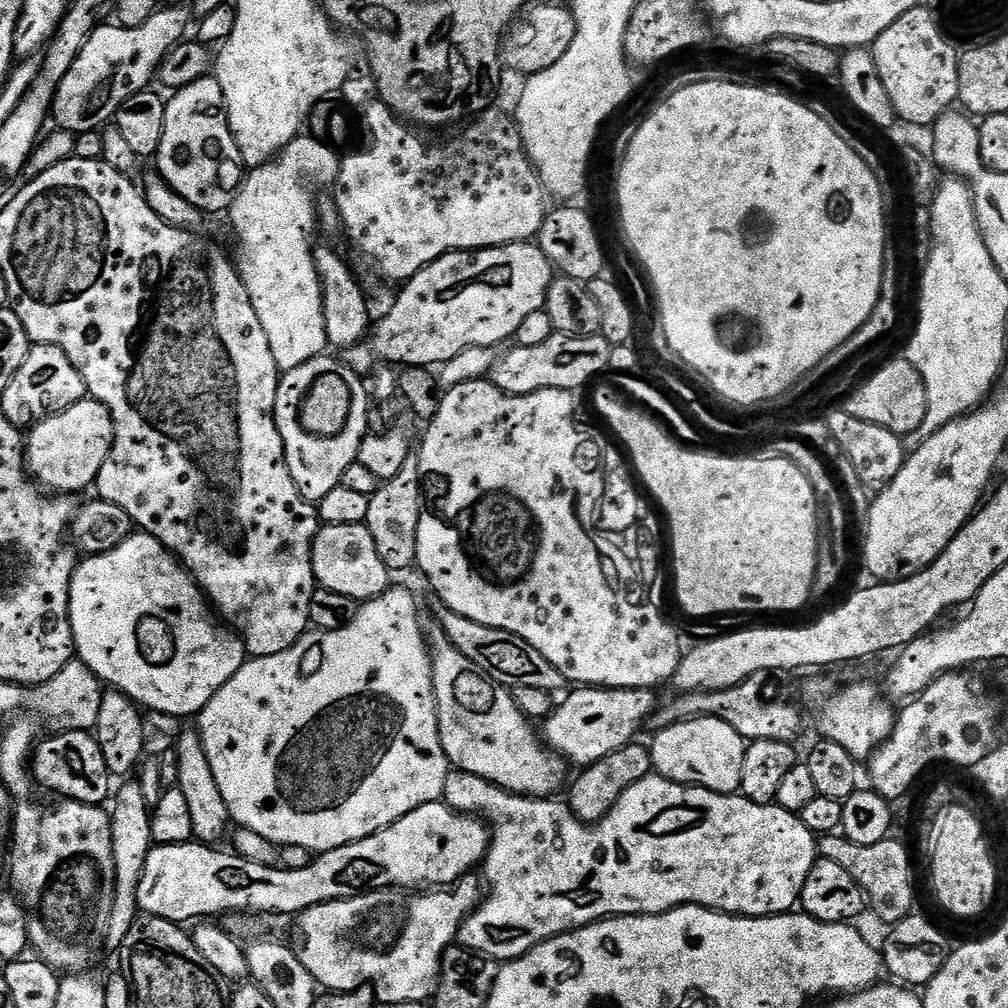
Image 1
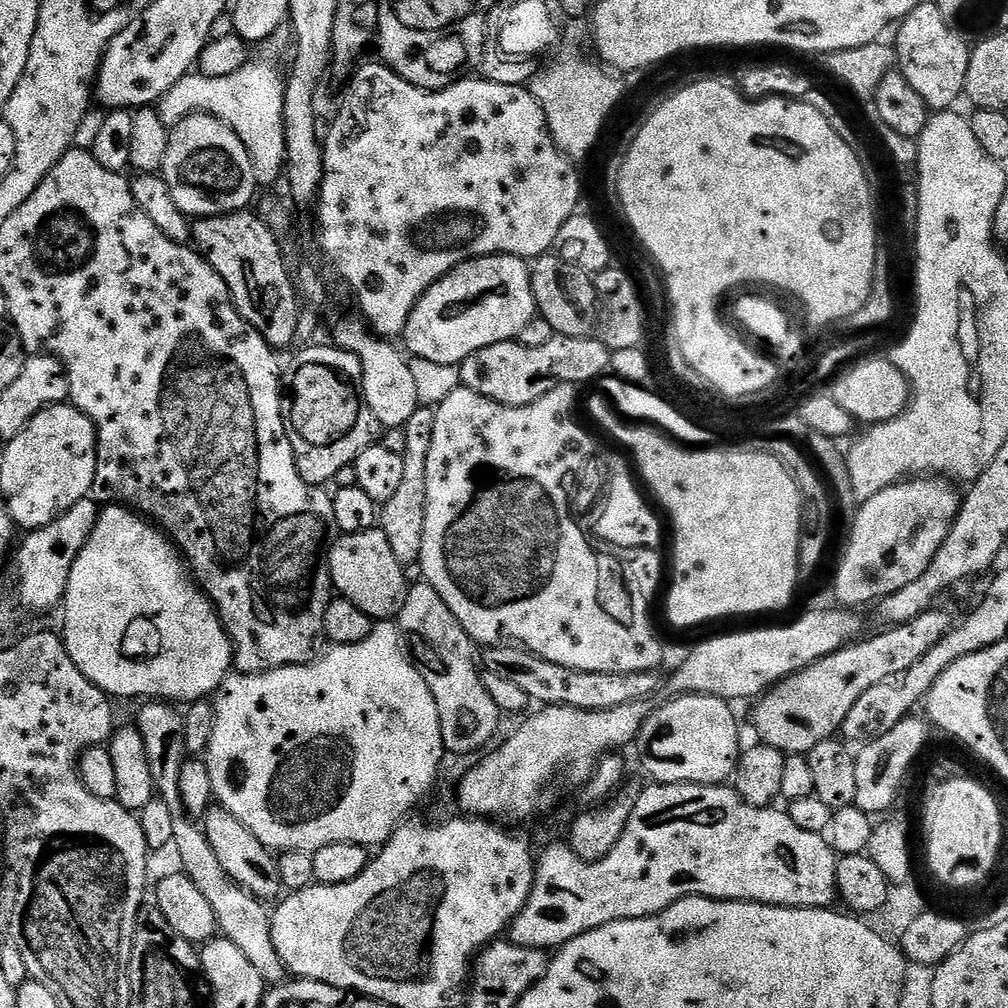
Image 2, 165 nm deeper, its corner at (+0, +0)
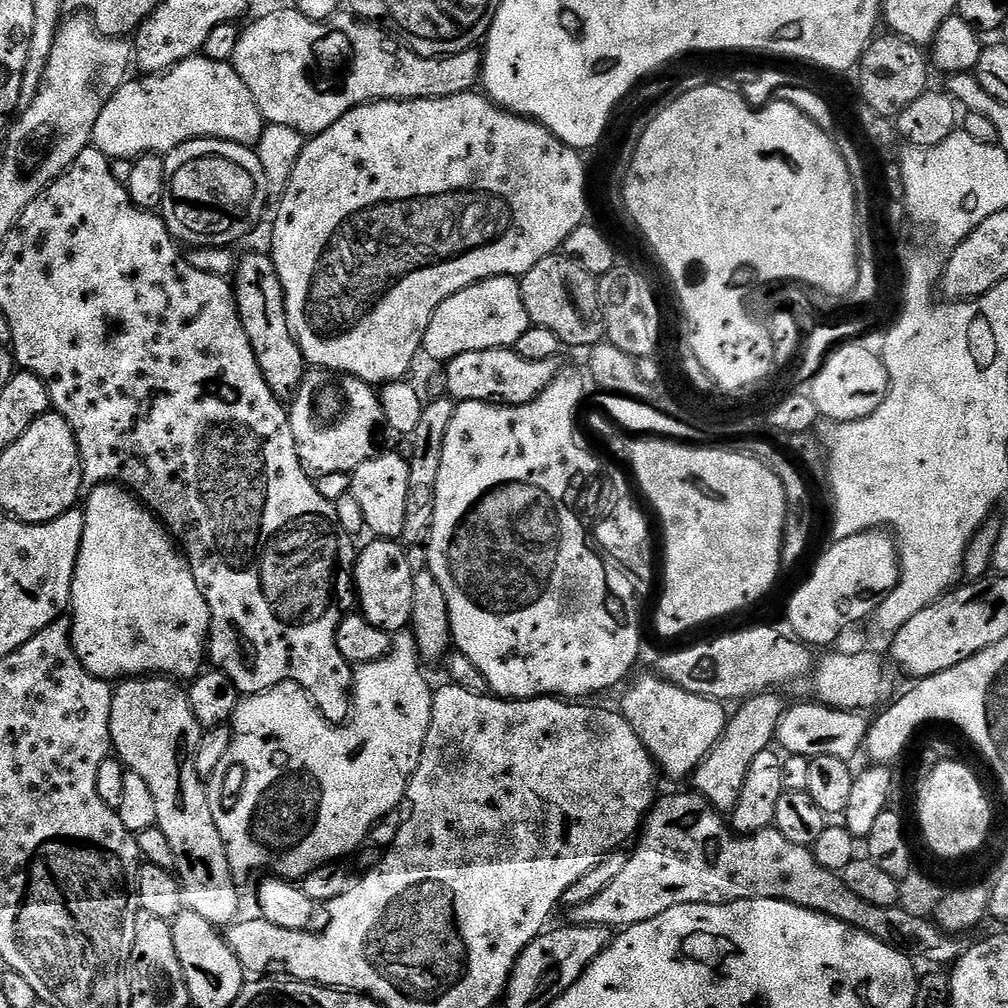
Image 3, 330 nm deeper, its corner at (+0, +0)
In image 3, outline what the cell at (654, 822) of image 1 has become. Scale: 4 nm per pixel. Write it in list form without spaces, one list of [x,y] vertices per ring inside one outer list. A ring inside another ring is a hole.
[[[687,790],[688,792],[680,792],[677,796],[661,795],[656,803],[652,806],[652,811],[648,813],[643,825],[642,831],[639,833],[638,839],[635,841],[636,849],[625,859],[622,866],[622,874],[618,874],[618,878],[614,878],[614,882],[610,886],[606,886],[606,890],[602,890],[602,894],[598,894],[596,898],[590,898],[588,902],[582,906],[571,909],[570,920],[573,924],[593,924],[594,926],[604,926],[613,930],[623,930],[629,928],[632,924],[638,922],[646,922],[650,918],[654,918],[658,914],[666,914],[666,910],[670,910],[679,904],[729,904],[735,900],[785,900],[791,904],[797,904],[803,908],[809,908],[815,912],[825,912],[827,916],[832,916],[835,920],[841,920],[843,924],[850,928],[857,928],[859,932],[869,932],[874,938],[878,938],[882,942],[886,942],[890,947],[897,948],[899,952],[907,954],[909,957],[915,958],[917,961],[929,960],[930,963],[936,964],[932,966],[944,966],[940,964],[955,965],[956,961],[964,955],[965,945],[960,945],[955,935],[945,932],[935,919],[924,919],[908,914],[901,906],[894,908],[883,908],[882,906],[870,906],[870,902],[862,902],[862,898],[858,898],[858,894],[854,894],[854,890],[850,890],[850,886],[846,886],[843,879],[837,873],[826,870],[812,853],[811,848],[803,848],[794,842],[790,842],[786,838],[782,838],[782,834],[775,830],[767,832],[756,832],[753,836],[741,836],[732,831],[729,821],[725,819],[721,813],[716,811],[716,807],[710,803],[708,799],[701,796],[695,790]]]

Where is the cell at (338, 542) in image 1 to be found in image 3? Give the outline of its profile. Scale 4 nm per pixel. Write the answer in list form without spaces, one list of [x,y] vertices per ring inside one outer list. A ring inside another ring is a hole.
[[[372,538],[369,541],[361,552],[359,549],[354,560],[354,592],[360,595],[359,611],[383,632],[403,632],[412,623],[414,567],[403,552],[405,549],[395,539]]]

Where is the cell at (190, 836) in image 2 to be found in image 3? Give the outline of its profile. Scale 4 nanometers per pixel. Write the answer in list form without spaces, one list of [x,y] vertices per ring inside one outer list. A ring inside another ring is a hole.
[[[153,674],[151,676],[141,676],[139,678],[128,678],[123,682],[115,685],[112,694],[112,709],[110,710],[110,738],[112,739],[112,747],[115,755],[127,771],[138,774],[150,786],[150,794],[154,794],[154,806],[158,809],[158,818],[156,819],[156,827],[162,830],[162,834],[166,834],[167,840],[170,842],[170,850],[174,850],[174,862],[176,863],[174,872],[180,881],[181,889],[184,893],[184,904],[191,911],[202,914],[202,918],[206,918],[206,922],[217,926],[227,926],[241,915],[240,912],[240,892],[236,889],[237,881],[232,875],[232,867],[228,861],[228,855],[224,849],[222,842],[222,834],[218,834],[218,826],[214,822],[214,814],[212,813],[212,796],[210,792],[204,789],[206,784],[205,777],[198,774],[196,769],[196,751],[198,750],[198,742],[202,735],[202,727],[191,710],[191,704],[188,701],[188,693],[182,687],[179,688],[175,679]]]

